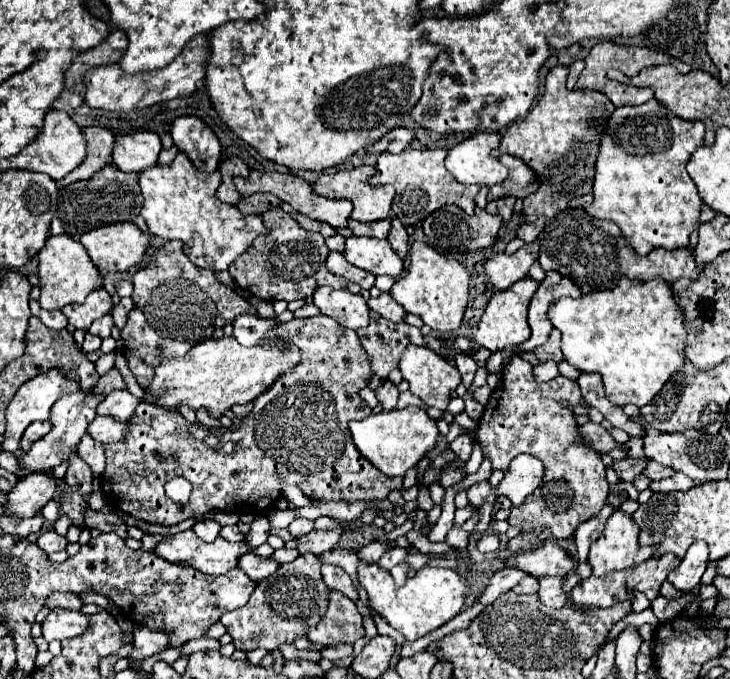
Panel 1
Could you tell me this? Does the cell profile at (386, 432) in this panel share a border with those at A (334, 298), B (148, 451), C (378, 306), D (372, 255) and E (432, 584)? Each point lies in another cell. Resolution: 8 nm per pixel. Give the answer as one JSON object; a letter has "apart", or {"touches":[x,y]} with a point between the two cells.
{"A":"apart","B":{"touches":[361,454]},"C":"apart","D":"apart","E":"apart"}

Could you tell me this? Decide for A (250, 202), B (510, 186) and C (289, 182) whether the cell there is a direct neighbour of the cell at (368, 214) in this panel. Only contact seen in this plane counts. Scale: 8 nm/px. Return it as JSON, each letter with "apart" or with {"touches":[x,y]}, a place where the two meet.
{"A":"apart","B":"apart","C":{"touches":[334,198]}}

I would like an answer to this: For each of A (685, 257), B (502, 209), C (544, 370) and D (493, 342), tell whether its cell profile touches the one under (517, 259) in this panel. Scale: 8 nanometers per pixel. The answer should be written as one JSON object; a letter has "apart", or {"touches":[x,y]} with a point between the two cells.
{"A":{"touches":[539,248]},"B":"apart","C":"apart","D":{"touches":[511,284]}}

